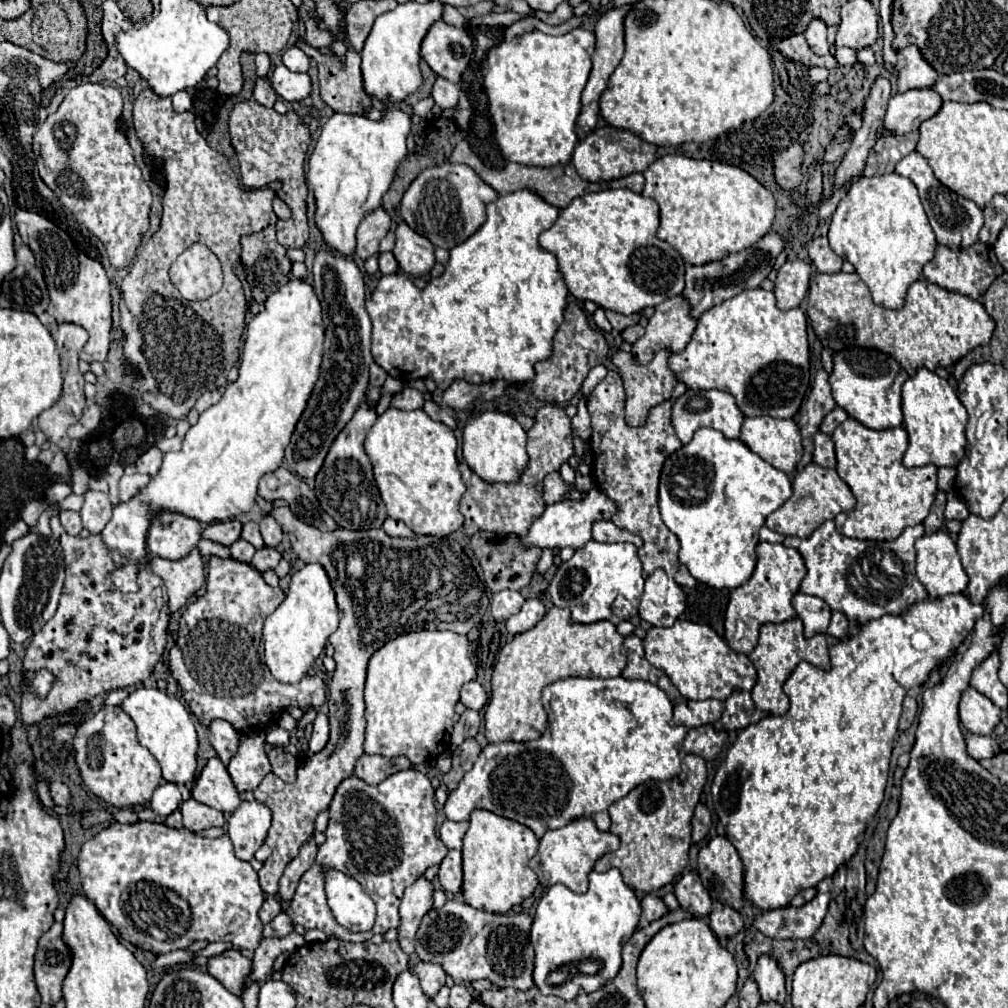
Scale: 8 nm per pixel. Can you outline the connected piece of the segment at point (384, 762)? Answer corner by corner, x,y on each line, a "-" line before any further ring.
361,755
361,759
355,765
355,775
369,785
377,785
401,769
421,769
421,767
413,765
405,757
385,759
381,755

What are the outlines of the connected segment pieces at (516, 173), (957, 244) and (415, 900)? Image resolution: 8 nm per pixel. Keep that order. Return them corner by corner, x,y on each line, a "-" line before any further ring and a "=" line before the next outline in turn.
463,139
457,143
457,147
453,149
451,157
449,157
451,163
465,163
469,165
471,169
475,169
475,173
487,183
491,185
499,195
507,195
507,193
513,193
513,191
519,191
523,187
527,187
529,191
537,193
539,197
543,197
549,205
555,205
559,209
567,207
571,203
571,199
575,197
581,197
581,195
587,195
587,193
593,193
593,191
603,191
603,189
615,189
615,187
627,187
635,193
641,193
643,189
643,175
641,173
633,173
633,175
627,175
627,177
621,177
621,179
613,179
613,181
601,181
601,183
591,183
591,181
585,181
577,175
575,167
571,163
565,163
565,165
557,165
557,167
525,167
525,165
515,165
515,163
507,163
501,171
493,171
491,167
485,167
481,163
481,159
477,159
477,155
471,151
469,143
=
913,151
905,159
901,159
897,163
895,171
899,175
903,175
903,177
909,177
917,185
921,203
925,207
925,213
927,213
927,217
931,221
931,227
933,227
933,231
937,235
937,243
939,245
945,245
949,249
967,249
967,247
971,247
977,241
979,229
983,227
983,213
981,213
981,209
973,201
963,199
957,193
953,193
951,189
947,189
945,185
941,185
935,179
935,175
933,175
931,167
927,165
927,161
917,151
=
425,877
417,879
411,887
405,889
405,897
399,905
399,917
401,925
397,927
397,941
399,947
411,955
415,953
415,931
423,919
423,915
433,907
431,895
433,895
433,883

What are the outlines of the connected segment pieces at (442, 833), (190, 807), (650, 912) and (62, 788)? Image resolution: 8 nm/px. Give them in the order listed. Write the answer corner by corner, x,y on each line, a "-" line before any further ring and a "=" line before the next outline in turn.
445,821
439,827
439,837
449,849
461,849
461,841
463,841
463,835
467,829
469,829
469,823
465,823
465,821
461,821
461,823
=
187,799
181,803
179,811
183,813
183,825
189,829
189,831
203,831
207,827
223,827
225,825
225,819
223,819
223,813
213,809
213,807
207,807
195,799
=
649,893
649,895
645,895
645,897
641,899
641,909
643,909
643,919
645,919
647,923
657,921
657,919
661,919
661,917
667,915
665,903
661,901
661,897
657,897
657,895
653,895
653,893
=
51,781
49,783
49,793
51,793
51,799
55,801
55,805
61,805
61,807
69,805
69,787
65,783

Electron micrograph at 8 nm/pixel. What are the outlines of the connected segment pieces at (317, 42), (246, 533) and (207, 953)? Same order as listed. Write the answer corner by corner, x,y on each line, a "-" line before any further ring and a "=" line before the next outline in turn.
311,13
305,27
307,27
303,37
305,43
309,43
311,47
321,47
321,43
329,43
329,35
325,35
325,31
317,31
317,15
=
249,521
243,525
243,531
241,531
241,537
245,541
249,541
255,549
261,549
263,547
263,539
261,539
261,533
259,533
259,525
255,521
=
219,941
219,943
209,943
205,949
201,949
197,952
194,952
196,956
211,957
211,955
219,955
221,951
229,949
231,945
227,945
225,941

